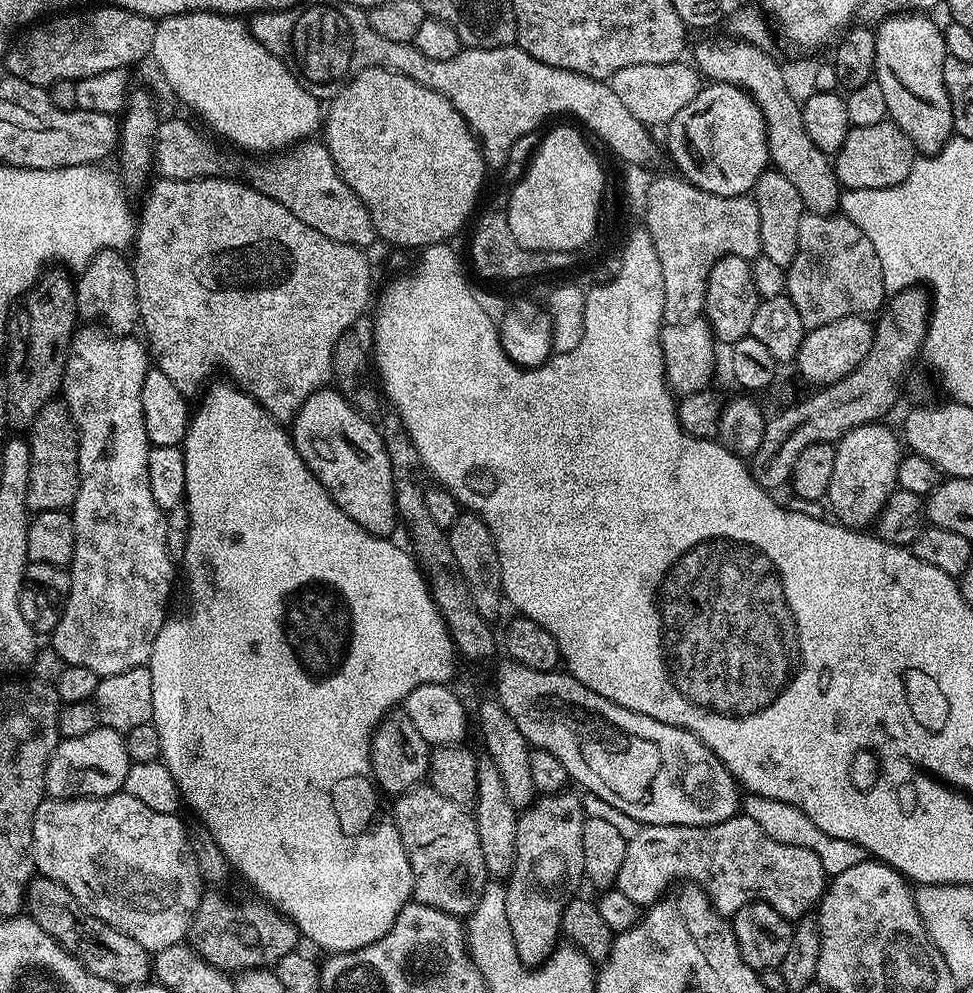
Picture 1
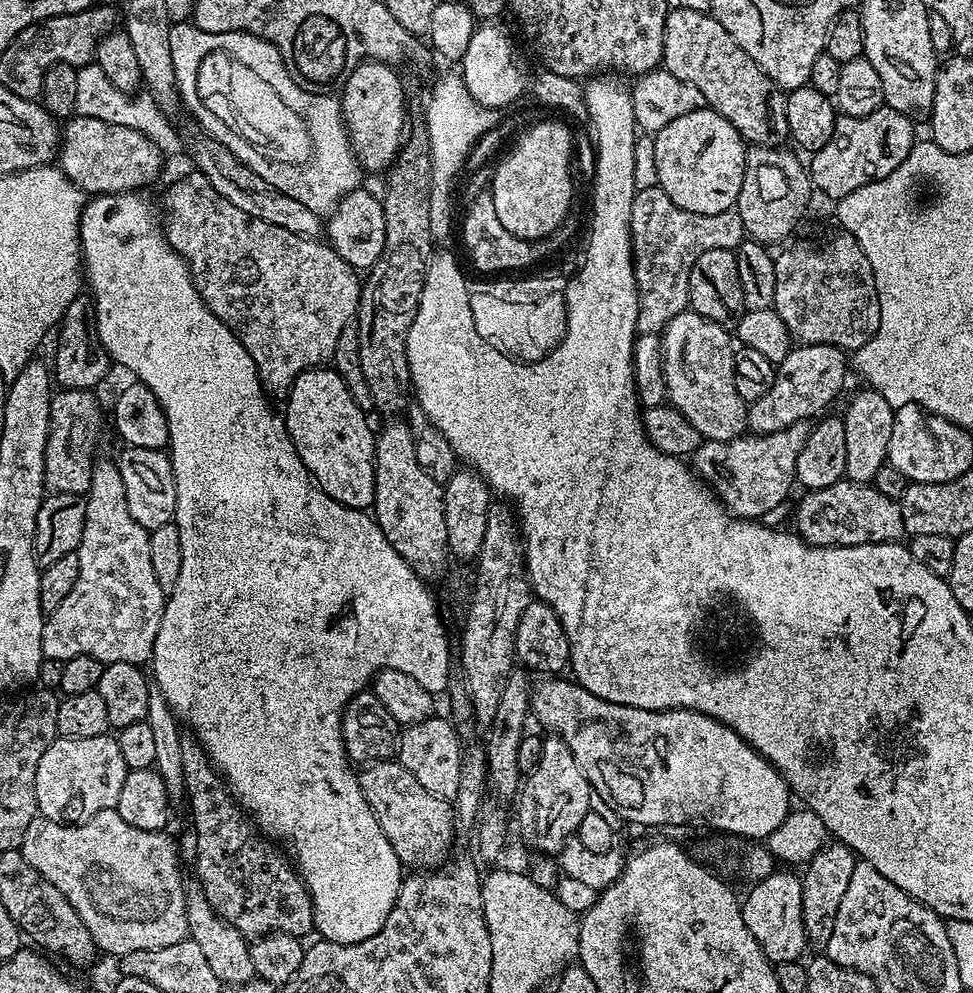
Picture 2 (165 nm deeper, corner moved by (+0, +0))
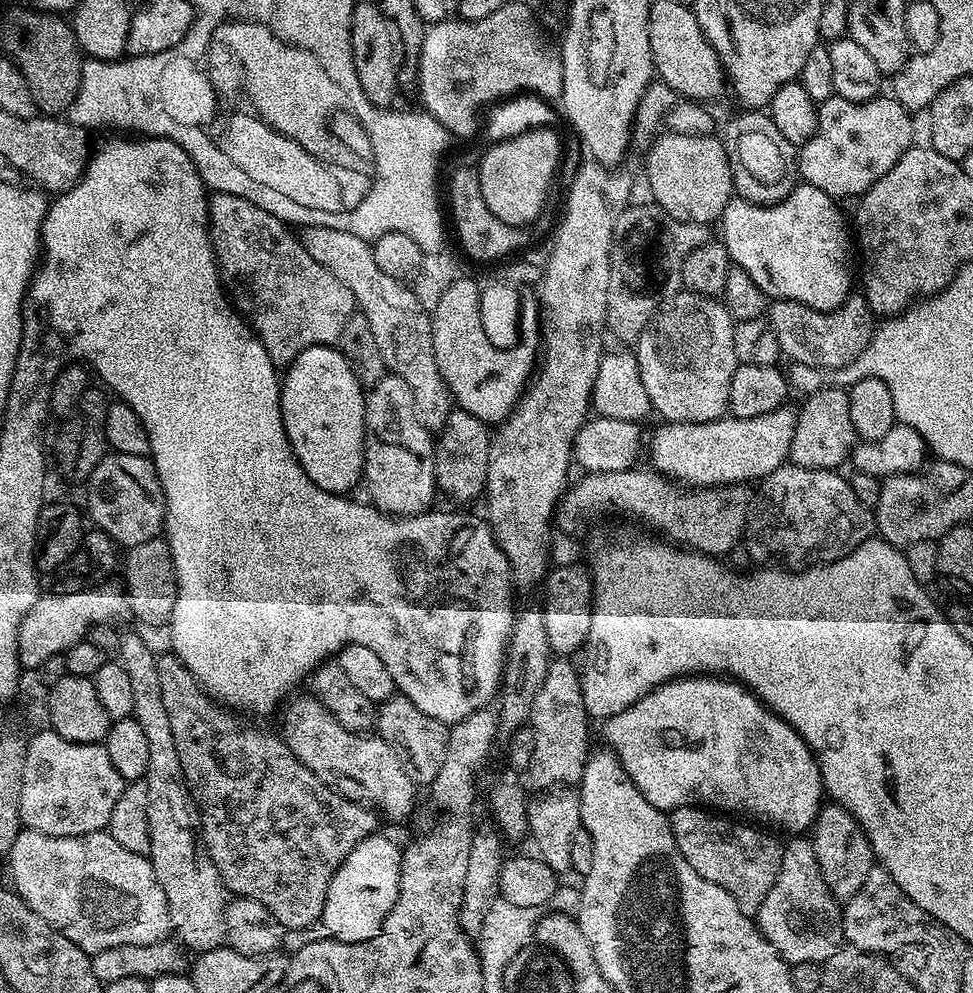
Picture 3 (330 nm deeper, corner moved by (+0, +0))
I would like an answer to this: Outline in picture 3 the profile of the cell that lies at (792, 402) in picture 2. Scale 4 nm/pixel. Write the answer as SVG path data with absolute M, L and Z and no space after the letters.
M785 406L758 418L738 418L728 414L722 420L711 420L705 424L661 423L661 428L650 436L651 467L660 475L692 488L719 488L726 484L747 485L748 480L763 481L764 477L781 468L790 457L790 442L794 442L796 414L795 407Z

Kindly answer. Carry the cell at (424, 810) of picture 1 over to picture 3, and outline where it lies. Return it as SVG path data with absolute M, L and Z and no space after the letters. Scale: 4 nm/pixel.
M296 694L283 705L284 744L330 790L359 804L367 804L381 817L404 820L416 808L418 785L402 770L402 762L386 746L379 734L346 730L311 694Z

